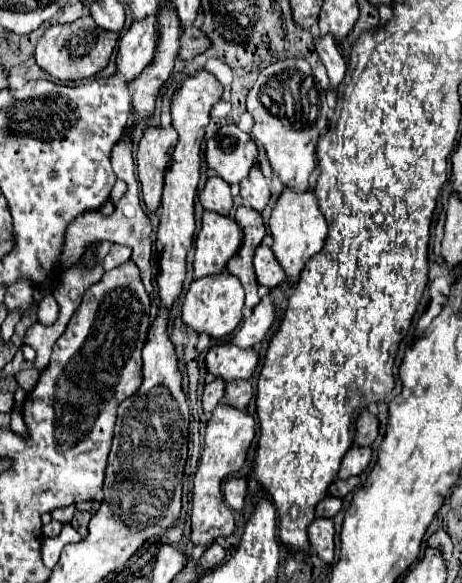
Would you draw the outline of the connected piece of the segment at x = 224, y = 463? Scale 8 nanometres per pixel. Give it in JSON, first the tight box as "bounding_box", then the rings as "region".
{"bounding_box":[191,403,255,545],"region":[[[221,403],[213,413],[205,429],[205,447],[199,459],[199,469],[193,481],[193,501],[191,501],[191,541],[195,545],[209,545],[217,537],[227,537],[235,529],[233,513],[223,501],[221,483],[227,475],[241,469],[247,457],[247,449],[255,437],[255,419],[229,405]]]}

